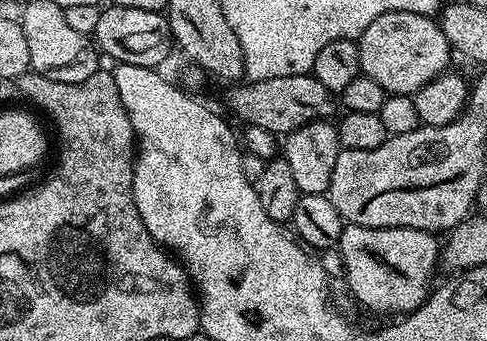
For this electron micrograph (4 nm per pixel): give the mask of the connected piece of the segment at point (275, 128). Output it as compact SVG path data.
M313 74L258 79L248 84L246 91L233 95L233 107L250 124L262 126L276 137L290 135L308 123L332 120L338 114L339 103L334 92L329 91Z

